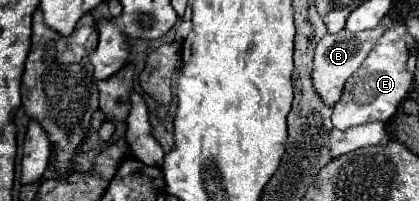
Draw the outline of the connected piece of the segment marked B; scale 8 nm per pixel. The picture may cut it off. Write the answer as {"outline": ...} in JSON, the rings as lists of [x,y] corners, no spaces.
{"outline":[[[376,27],[370,31],[360,31],[360,33],[350,33],[348,29],[342,29],[336,35],[324,35],[320,39],[320,43],[316,45],[316,55],[314,55],[314,85],[318,89],[318,93],[324,97],[324,101],[332,107],[342,93],[344,83],[360,69],[360,65],[364,63],[364,59],[368,57],[368,53],[372,51],[372,47],[376,45],[380,33],[384,31],[384,27]]]}

